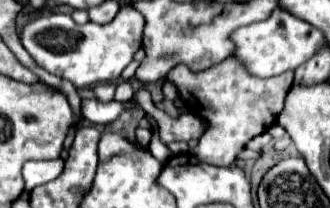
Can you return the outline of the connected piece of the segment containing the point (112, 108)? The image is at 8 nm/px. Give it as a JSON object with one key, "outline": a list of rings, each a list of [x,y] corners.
{"outline":[[[90,98],[90,100],[82,100],[82,116],[84,120],[88,122],[94,122],[94,124],[110,124],[112,120],[118,118],[118,114],[126,108],[130,108],[132,104],[130,102],[100,102],[96,98]]]}

